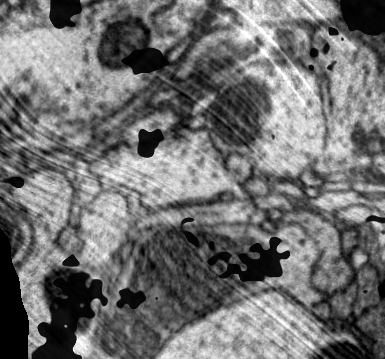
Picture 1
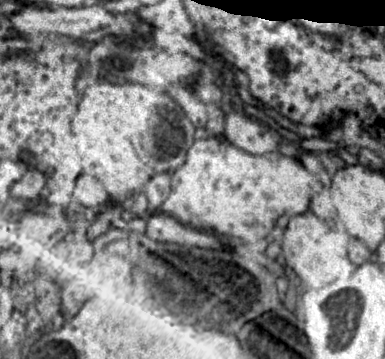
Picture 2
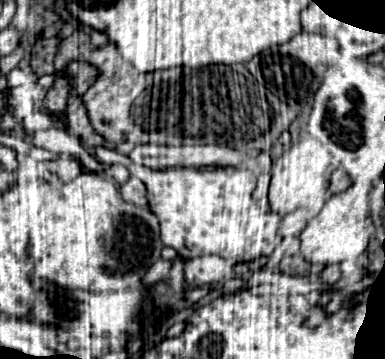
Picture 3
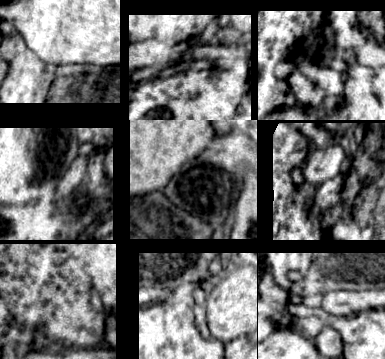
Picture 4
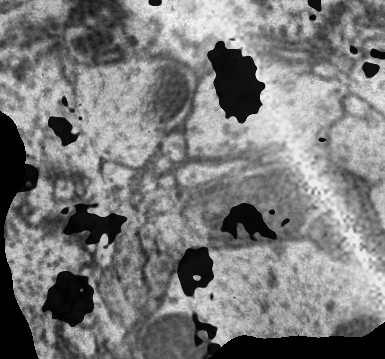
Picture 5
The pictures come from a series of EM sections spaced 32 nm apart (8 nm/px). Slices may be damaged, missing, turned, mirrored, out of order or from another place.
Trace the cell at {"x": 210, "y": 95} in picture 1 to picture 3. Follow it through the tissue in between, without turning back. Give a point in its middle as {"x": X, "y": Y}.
{"x": 161, "y": 267}

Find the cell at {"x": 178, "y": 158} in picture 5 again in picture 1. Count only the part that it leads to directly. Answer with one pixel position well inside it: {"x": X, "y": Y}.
{"x": 240, "y": 168}

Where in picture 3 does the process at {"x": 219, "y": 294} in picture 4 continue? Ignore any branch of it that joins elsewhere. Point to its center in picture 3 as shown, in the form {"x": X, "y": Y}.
{"x": 300, "y": 176}

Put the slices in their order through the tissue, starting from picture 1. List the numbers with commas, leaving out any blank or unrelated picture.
1, 3, 4, 2, 5

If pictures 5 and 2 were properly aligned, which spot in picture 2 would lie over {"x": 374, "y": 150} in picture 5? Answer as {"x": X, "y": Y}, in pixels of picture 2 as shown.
{"x": 325, "y": 258}

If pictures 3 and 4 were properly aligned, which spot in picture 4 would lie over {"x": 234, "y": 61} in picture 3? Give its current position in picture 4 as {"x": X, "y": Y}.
{"x": 149, "y": 189}

